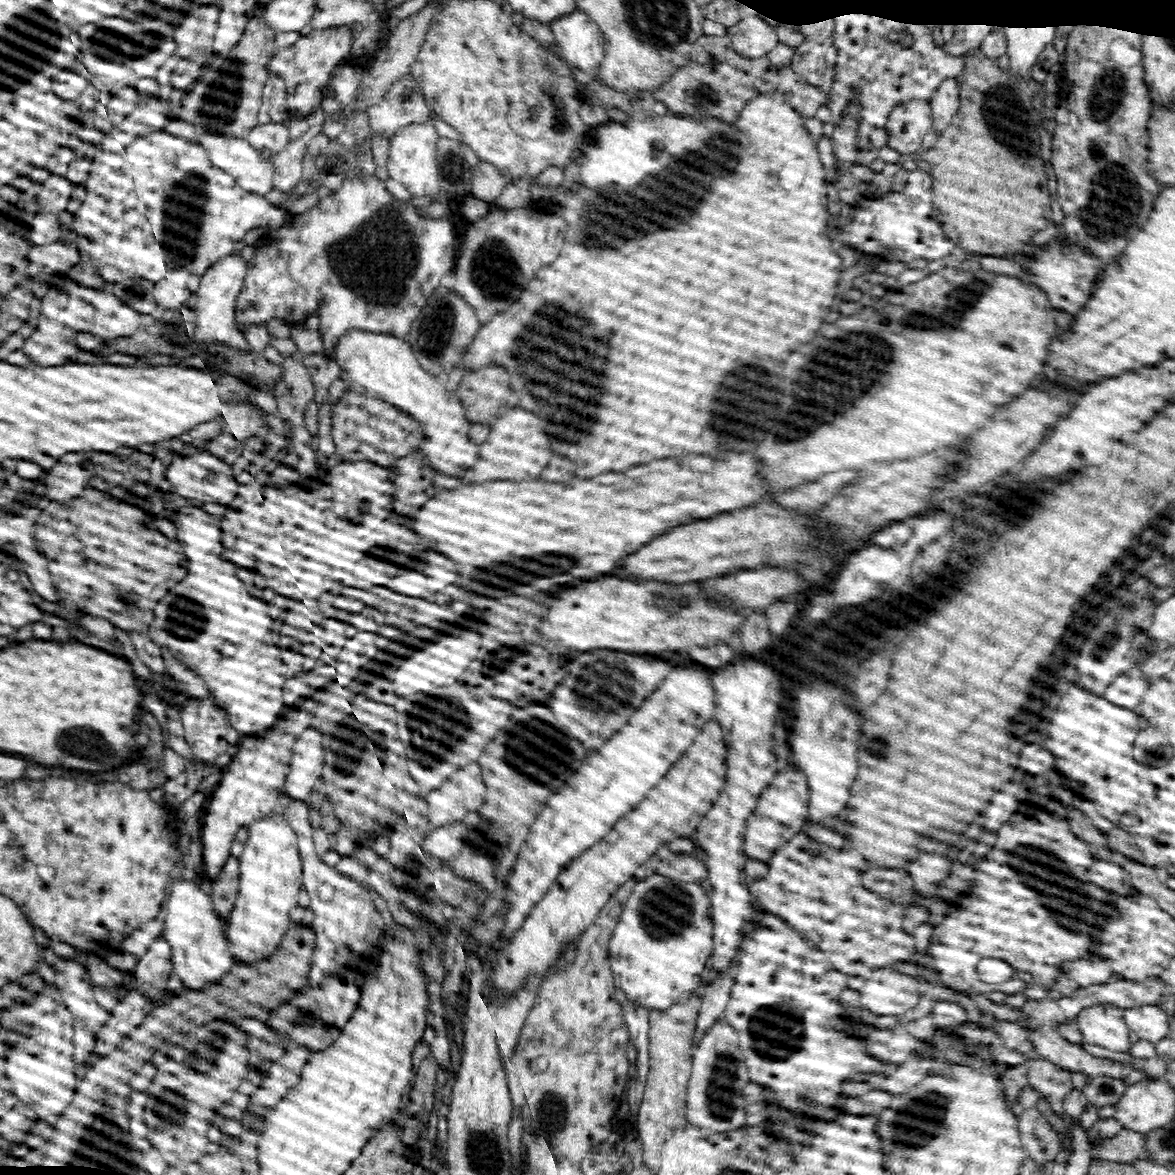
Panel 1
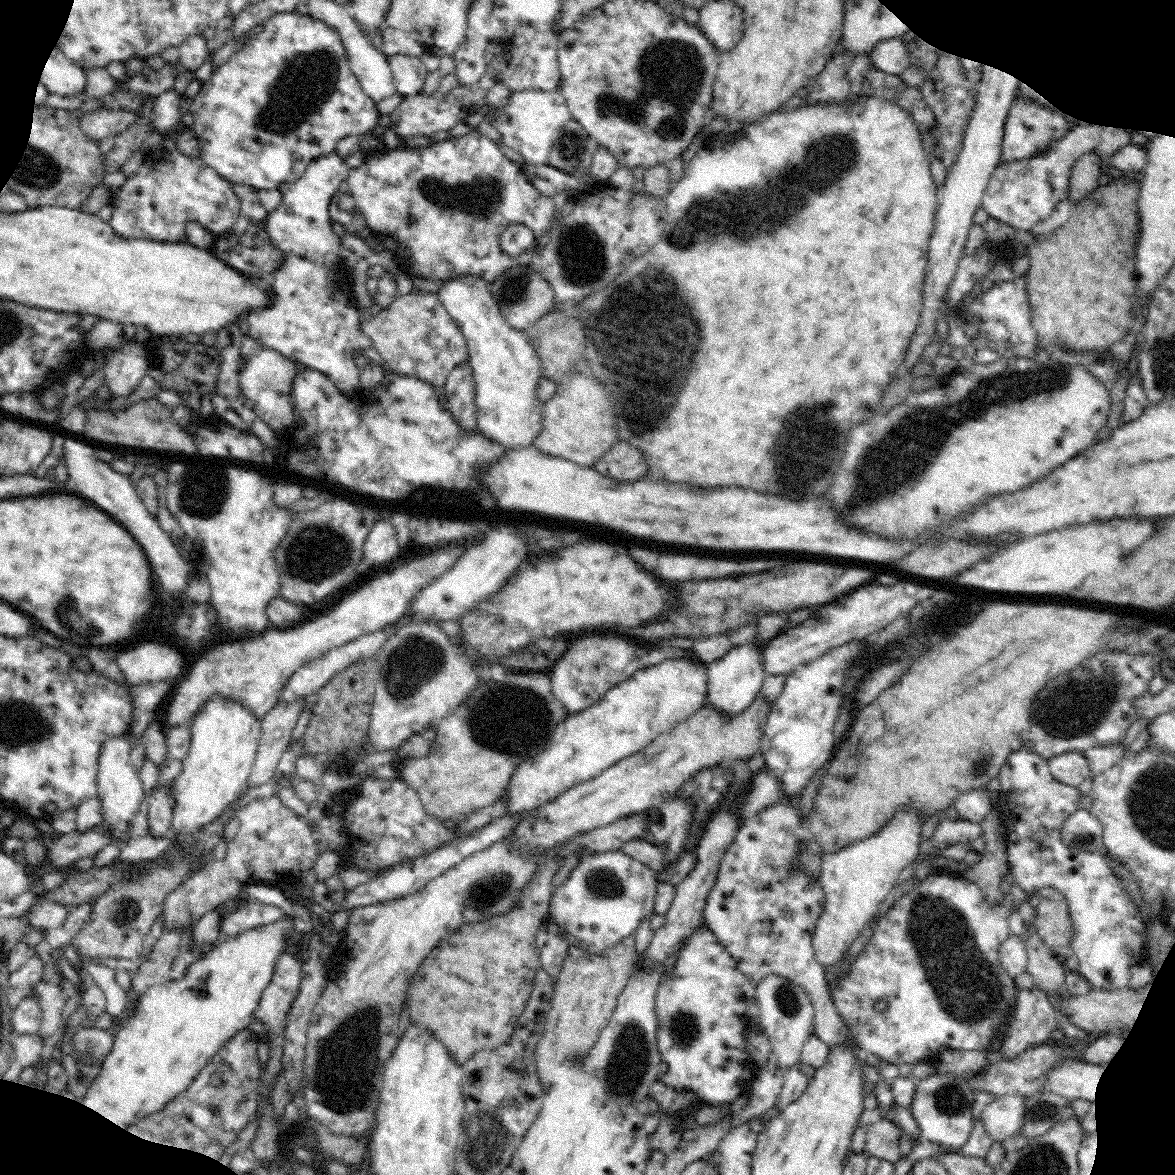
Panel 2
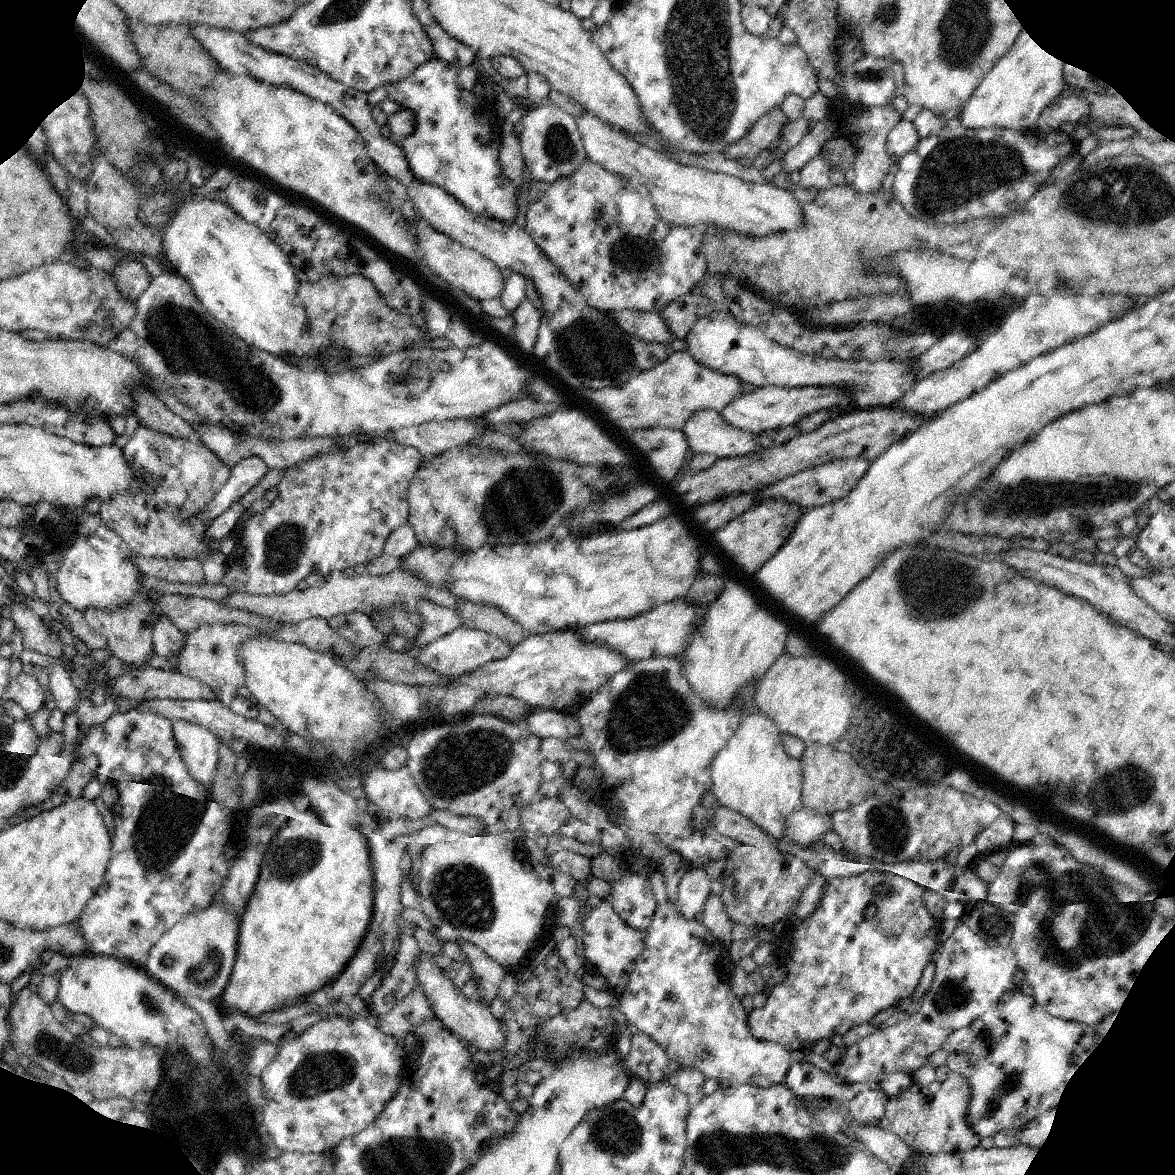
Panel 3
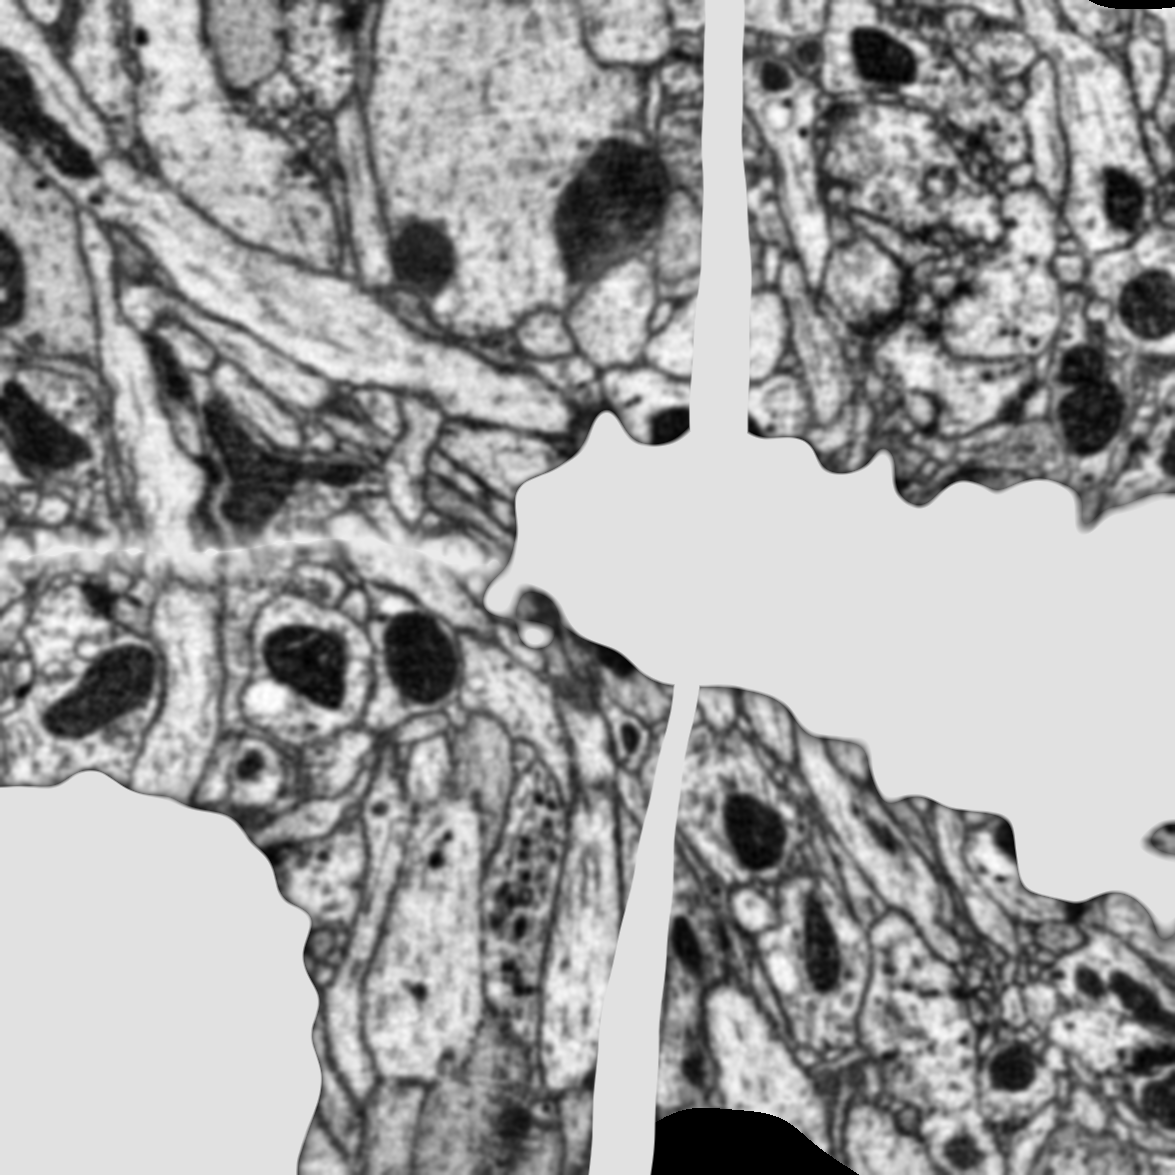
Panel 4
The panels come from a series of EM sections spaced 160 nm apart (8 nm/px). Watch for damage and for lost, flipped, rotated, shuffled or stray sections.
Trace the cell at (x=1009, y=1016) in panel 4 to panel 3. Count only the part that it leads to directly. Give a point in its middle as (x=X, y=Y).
(x=63, y=693)

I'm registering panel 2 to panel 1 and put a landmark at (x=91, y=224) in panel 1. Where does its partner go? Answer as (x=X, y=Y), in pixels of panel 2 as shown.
(x=213, y=109)

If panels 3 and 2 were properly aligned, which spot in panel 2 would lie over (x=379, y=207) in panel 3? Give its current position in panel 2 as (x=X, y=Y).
(x=617, y=1054)

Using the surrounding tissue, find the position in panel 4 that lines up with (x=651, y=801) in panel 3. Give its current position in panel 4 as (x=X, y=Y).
(x=815, y=414)

